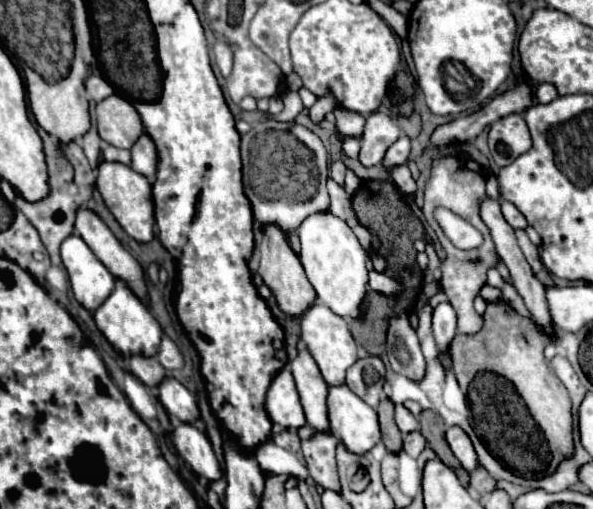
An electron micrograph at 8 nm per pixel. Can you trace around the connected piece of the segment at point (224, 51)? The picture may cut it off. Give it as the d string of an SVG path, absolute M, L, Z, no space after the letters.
M218 41L218 43L214 45L214 55L216 55L216 63L218 63L222 75L228 77L230 71L232 71L232 57L234 57L232 51L230 51L230 47L226 47L226 43Z

